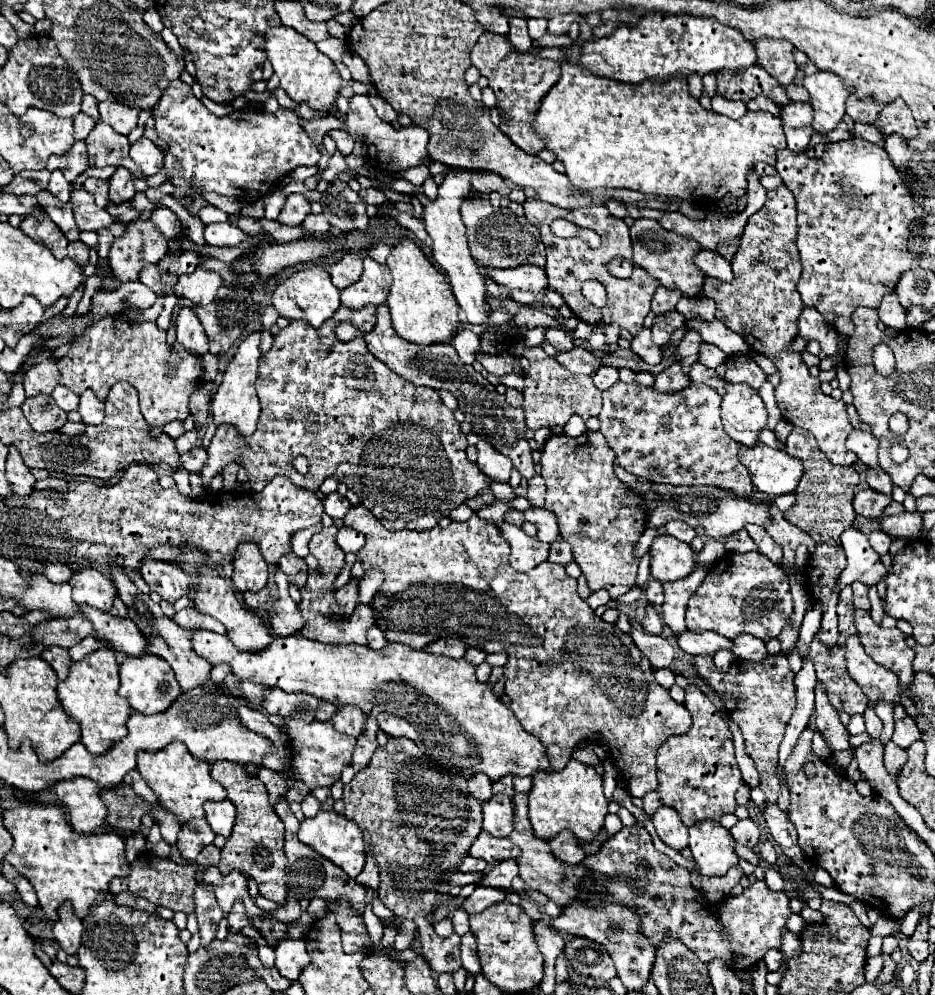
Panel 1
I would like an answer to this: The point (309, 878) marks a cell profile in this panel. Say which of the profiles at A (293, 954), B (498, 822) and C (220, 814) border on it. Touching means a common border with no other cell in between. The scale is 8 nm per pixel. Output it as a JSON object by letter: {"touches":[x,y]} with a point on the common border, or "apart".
{"A":"apart","B":"apart","C":"apart"}

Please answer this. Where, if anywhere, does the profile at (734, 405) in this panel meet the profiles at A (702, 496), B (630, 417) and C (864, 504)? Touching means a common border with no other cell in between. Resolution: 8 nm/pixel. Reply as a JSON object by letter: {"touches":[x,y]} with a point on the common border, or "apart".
{"A":"apart","B":{"touches":[723,425]},"C":"apart"}

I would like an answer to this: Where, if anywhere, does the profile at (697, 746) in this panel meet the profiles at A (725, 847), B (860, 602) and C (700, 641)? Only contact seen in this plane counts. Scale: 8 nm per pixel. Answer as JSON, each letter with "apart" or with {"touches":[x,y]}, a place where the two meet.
{"A":{"touches":[703,819]},"B":"apart","C":"apart"}

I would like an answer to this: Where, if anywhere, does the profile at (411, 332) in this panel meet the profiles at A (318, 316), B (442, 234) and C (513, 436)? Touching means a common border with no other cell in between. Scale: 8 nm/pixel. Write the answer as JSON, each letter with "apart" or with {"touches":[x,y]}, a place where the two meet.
{"A":"apart","B":{"touches":[451,289]},"C":{"touches":[408,339]}}

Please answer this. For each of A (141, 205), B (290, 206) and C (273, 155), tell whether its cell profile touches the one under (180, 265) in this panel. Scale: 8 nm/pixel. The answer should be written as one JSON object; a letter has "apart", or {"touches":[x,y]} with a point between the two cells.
{"A":"apart","B":"apart","C":"apart"}

